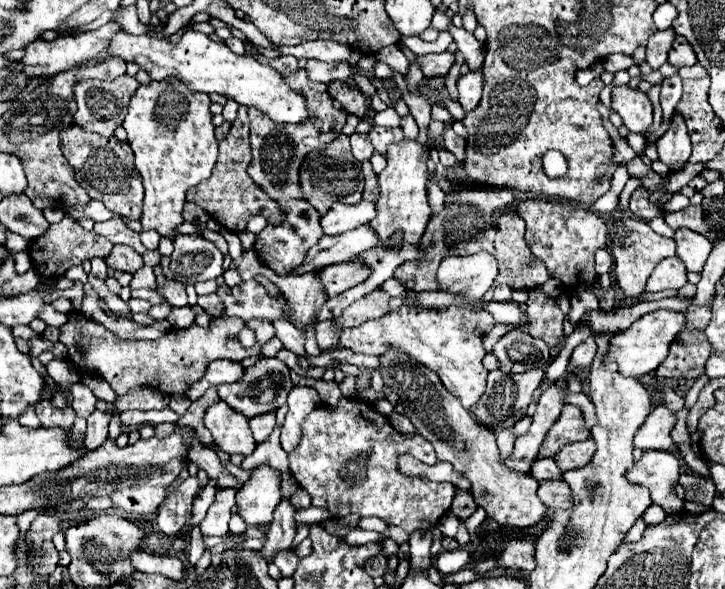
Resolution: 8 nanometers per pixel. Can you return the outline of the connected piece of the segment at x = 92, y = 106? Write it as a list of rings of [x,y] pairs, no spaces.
[[[127,74],[119,76],[117,80],[79,80],[73,86],[75,102],[77,102],[77,112],[73,116],[73,122],[83,126],[89,132],[97,132],[101,136],[113,136],[115,128],[123,122],[129,98],[137,90],[139,82]]]

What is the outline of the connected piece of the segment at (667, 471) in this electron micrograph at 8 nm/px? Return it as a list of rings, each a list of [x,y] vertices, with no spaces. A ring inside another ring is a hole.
[[[647,450],[643,452],[641,460],[637,460],[631,470],[627,470],[625,478],[633,484],[649,488],[651,500],[667,514],[683,510],[683,500],[675,494],[679,480],[679,458],[675,454]]]

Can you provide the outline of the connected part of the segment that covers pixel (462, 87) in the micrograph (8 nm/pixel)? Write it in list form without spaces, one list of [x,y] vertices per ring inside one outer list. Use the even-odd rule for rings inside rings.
[[[469,70],[467,74],[459,76],[459,80],[457,80],[459,104],[465,108],[465,112],[473,110],[479,104],[481,88],[483,88],[483,74],[481,74],[481,70]]]

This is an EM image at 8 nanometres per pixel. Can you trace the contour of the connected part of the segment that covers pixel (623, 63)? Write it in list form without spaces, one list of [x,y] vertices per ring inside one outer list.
[[[609,54],[603,58],[603,68],[607,72],[619,72],[619,70],[627,70],[633,64],[631,56],[621,56],[621,54]]]

